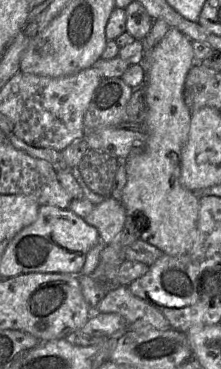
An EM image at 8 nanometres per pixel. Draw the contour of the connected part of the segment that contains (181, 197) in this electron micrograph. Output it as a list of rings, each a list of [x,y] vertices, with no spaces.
[[[175,28],[156,45],[150,58],[142,62],[145,70],[145,94],[148,115],[145,121],[148,132],[146,148],[143,152],[132,154],[125,161],[127,182],[122,190],[120,201],[127,216],[143,214],[146,219],[140,239],[155,246],[163,254],[182,256],[190,252],[197,236],[199,214],[199,195],[185,188],[181,183],[181,154],[185,146],[192,118],[192,112],[184,101],[184,85],[188,72],[194,66],[192,41]]]

